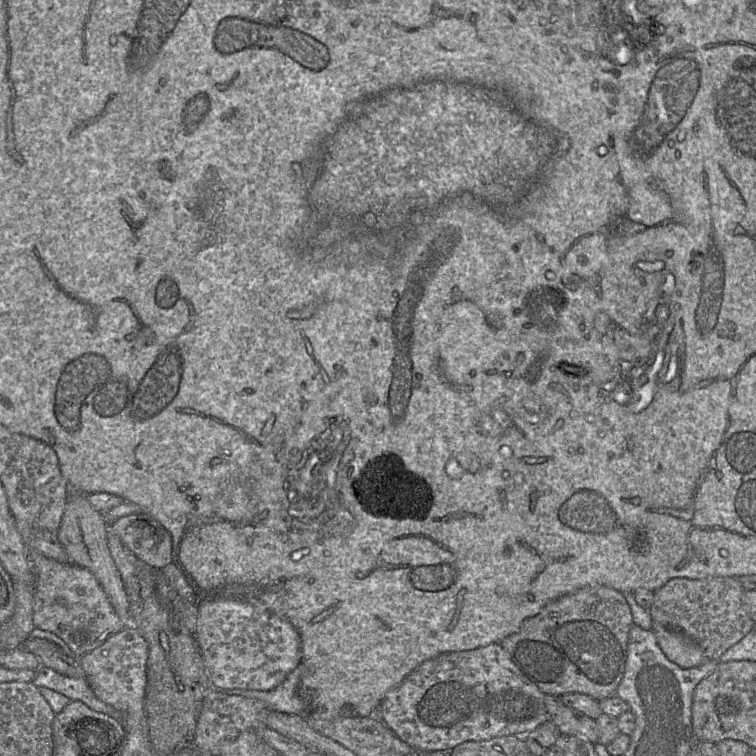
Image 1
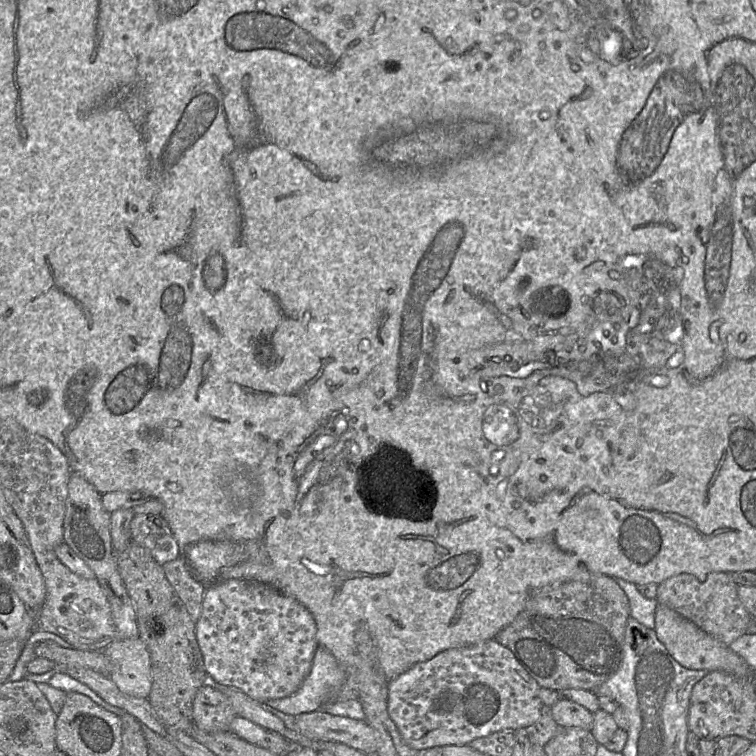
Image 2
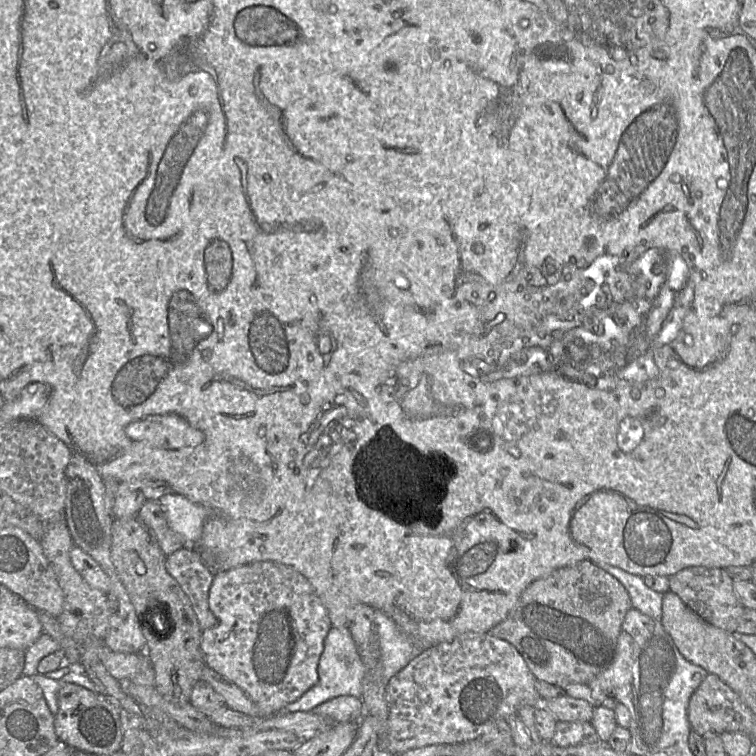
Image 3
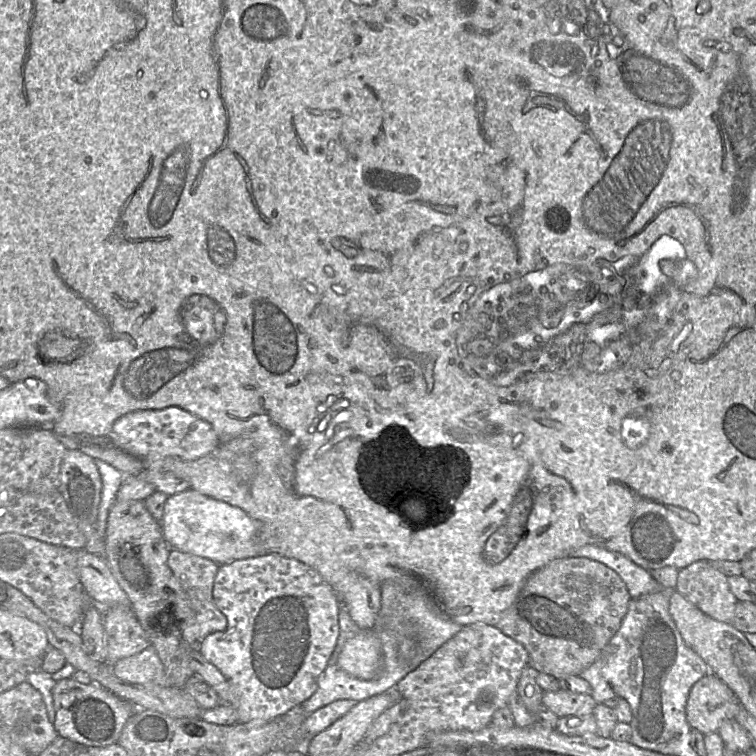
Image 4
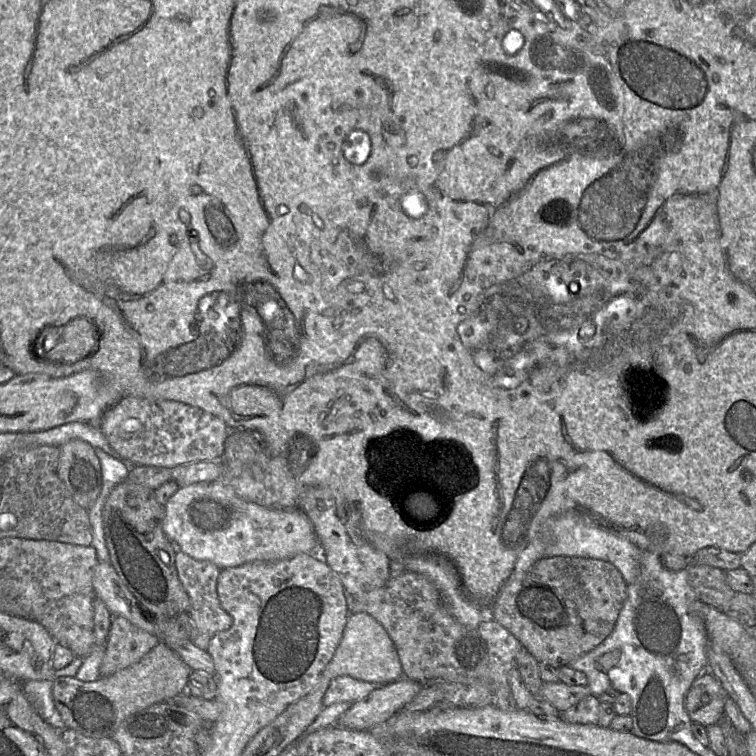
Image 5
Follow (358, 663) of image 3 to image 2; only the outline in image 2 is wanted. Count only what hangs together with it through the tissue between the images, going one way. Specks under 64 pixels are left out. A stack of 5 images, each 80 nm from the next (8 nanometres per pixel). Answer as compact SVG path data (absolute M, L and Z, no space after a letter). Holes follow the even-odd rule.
M318 647L309 674L290 696L268 699L264 703L290 715L321 709L335 700L347 682L347 671L324 647Z

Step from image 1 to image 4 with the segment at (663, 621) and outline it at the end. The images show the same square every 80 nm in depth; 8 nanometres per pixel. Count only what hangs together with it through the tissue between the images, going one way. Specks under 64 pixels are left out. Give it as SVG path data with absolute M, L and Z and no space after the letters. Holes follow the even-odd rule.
M697 561L680 569L675 590L709 617L732 624L738 600L730 590L726 575L708 561Z

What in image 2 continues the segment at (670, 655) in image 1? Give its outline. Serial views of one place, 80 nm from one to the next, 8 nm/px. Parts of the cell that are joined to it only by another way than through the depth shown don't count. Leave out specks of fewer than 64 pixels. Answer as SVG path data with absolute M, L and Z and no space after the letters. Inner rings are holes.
M662 604L657 605L653 629L657 638L663 643L671 656L684 668L708 672L720 671L736 678L746 678L752 670L729 646L716 640L689 620Z

